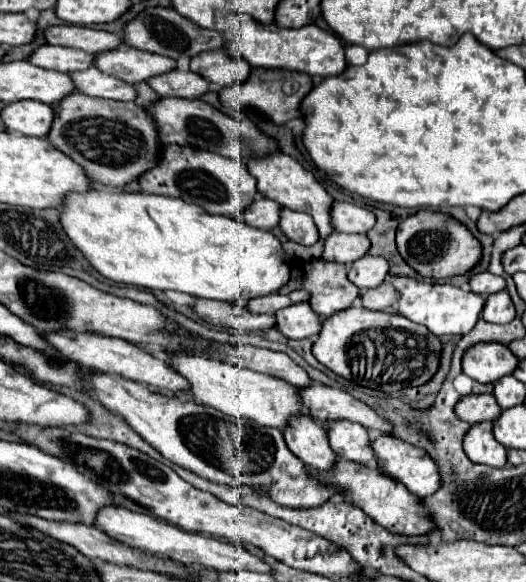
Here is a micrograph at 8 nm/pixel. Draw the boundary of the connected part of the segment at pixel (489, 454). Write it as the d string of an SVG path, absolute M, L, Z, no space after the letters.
M491 422L471 426L463 448L467 450L467 456L477 464L487 464L491 468L503 468L507 464L507 448L495 440Z

